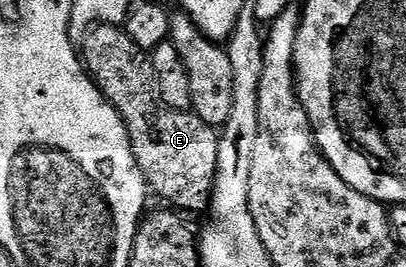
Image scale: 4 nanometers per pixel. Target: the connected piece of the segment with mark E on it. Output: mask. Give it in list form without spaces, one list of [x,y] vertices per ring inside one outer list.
[[[100,24],[88,30],[81,38],[81,57],[85,69],[95,81],[95,85],[106,96],[107,101],[114,106],[115,111],[123,117],[123,123],[127,125],[127,135],[131,138],[135,159],[148,187],[154,193],[156,190],[167,201],[164,203],[170,204],[180,211],[206,211],[210,207],[212,195],[215,193],[215,177],[219,168],[220,135],[217,133],[216,127],[210,126],[193,112],[161,108],[155,88],[153,64],[148,51],[135,44],[128,36],[126,29]]]

